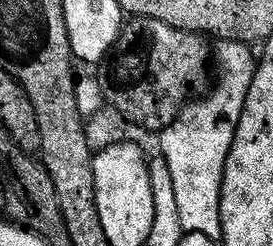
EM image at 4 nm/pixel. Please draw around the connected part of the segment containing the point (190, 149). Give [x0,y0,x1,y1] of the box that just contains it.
[161,38,256,228]

